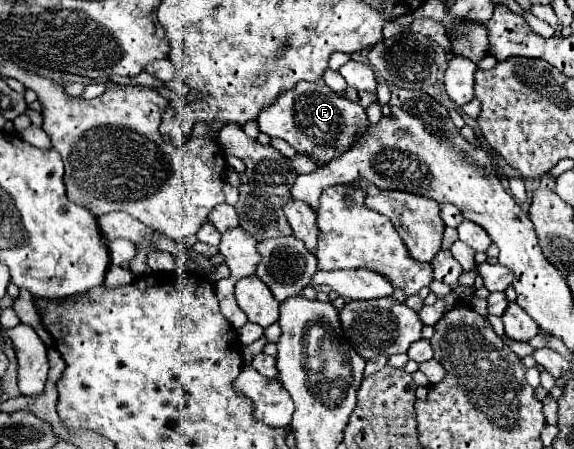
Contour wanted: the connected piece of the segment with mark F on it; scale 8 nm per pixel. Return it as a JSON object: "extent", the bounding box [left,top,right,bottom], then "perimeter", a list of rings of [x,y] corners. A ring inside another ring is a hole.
{"extent":[258,81,370,167],"perimeter":[[[324,81],[296,83],[296,87],[282,91],[272,105],[264,107],[258,115],[258,127],[270,137],[286,139],[296,153],[304,153],[318,167],[328,165],[332,159],[346,153],[354,141],[358,141],[370,127],[366,109],[358,103],[338,95]]]}

